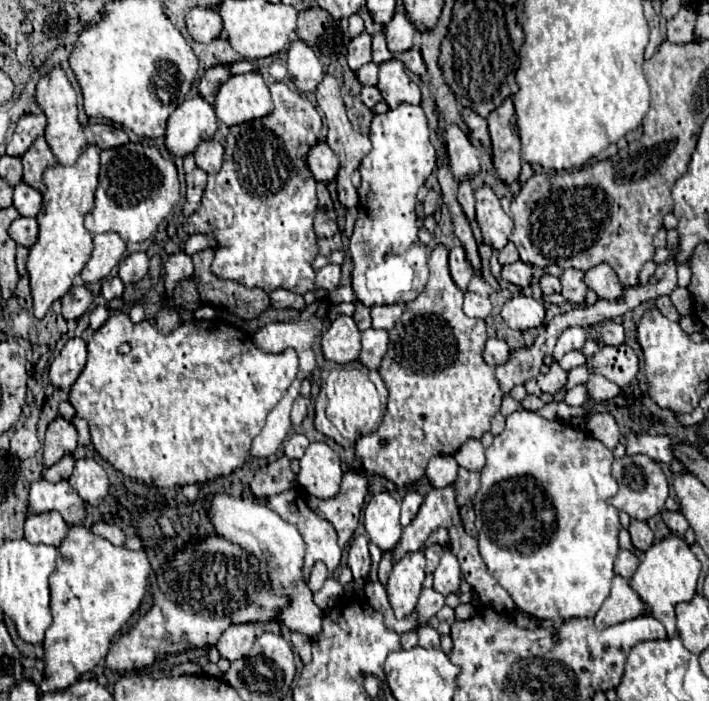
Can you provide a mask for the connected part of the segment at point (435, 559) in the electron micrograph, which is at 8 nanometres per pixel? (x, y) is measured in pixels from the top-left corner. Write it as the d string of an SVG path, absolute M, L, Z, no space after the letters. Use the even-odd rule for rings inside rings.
M439 544L425 548L425 558L427 558L427 568L425 568L425 572L427 572L427 574L433 574L433 572L435 572L435 568L437 568L437 564L439 564L439 558L441 558L443 552L445 552L445 548L439 546Z

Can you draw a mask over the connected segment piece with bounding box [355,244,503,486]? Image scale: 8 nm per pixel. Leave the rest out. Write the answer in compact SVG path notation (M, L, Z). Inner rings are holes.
M437 244L429 256L429 282L425 290L411 302L395 328L389 332L389 350L379 366L379 372L389 388L389 404L381 426L355 442L355 456L367 476L379 474L397 486L411 484L425 476L427 460L435 454L455 454L469 438L481 438L491 428L491 418L499 412L503 390L495 378L495 370L485 364L483 348L487 342L485 322L467 318L463 312L463 292L455 286L447 264L449 250Z

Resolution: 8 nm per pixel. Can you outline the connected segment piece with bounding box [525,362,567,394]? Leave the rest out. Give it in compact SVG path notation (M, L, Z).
M553 362L549 374L539 374L531 382L527 382L525 388L531 394L541 394L541 392L553 392L555 394L555 392L559 392L563 388L565 378L567 378L567 372L561 370L561 368L555 368L555 362Z

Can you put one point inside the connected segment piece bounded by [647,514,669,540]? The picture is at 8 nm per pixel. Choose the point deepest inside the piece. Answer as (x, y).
(656, 523)

